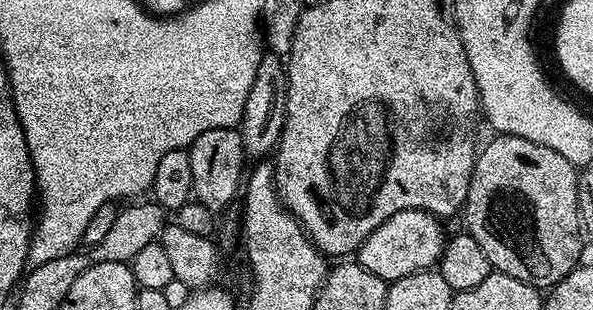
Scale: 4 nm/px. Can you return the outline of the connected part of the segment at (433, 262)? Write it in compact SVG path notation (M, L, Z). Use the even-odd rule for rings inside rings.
M409 209L397 212L355 251L356 261L367 268L367 272L382 278L386 284L403 276L416 274L419 270L436 267L441 261L447 241L447 234L444 234L440 222L442 221L436 215L427 210Z

